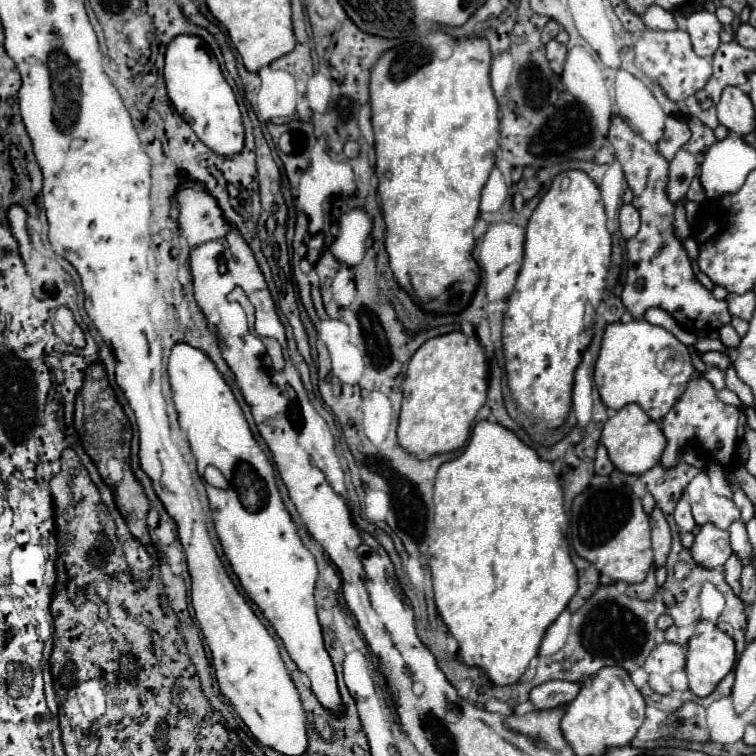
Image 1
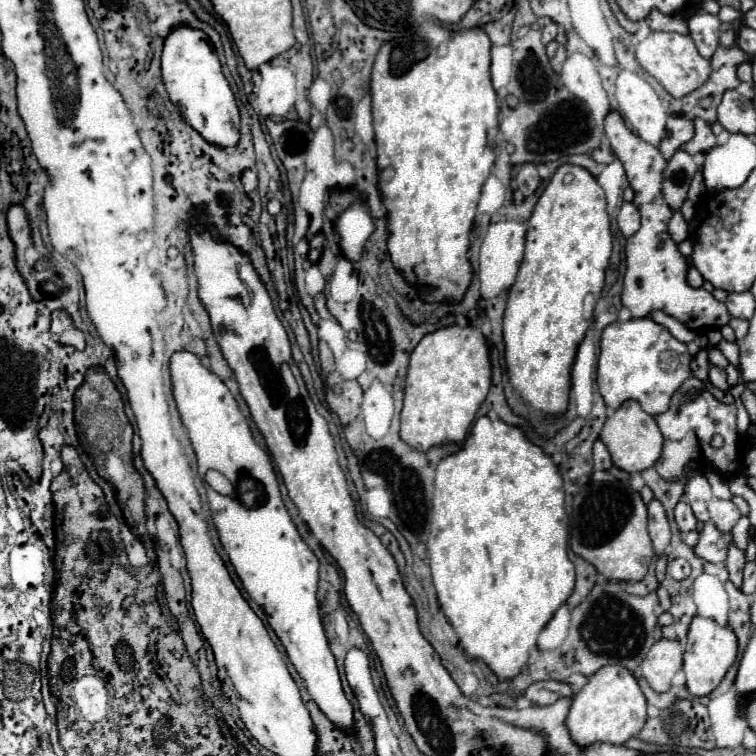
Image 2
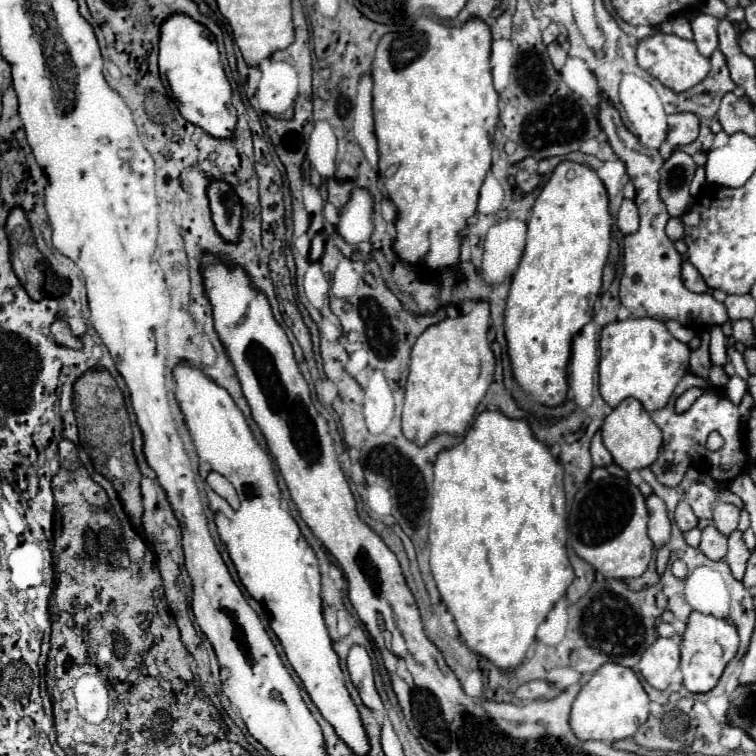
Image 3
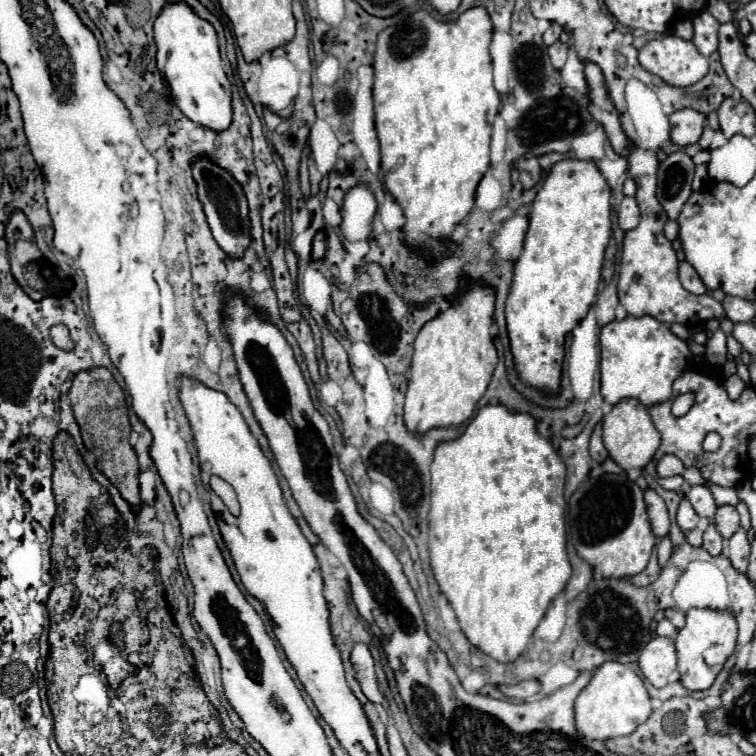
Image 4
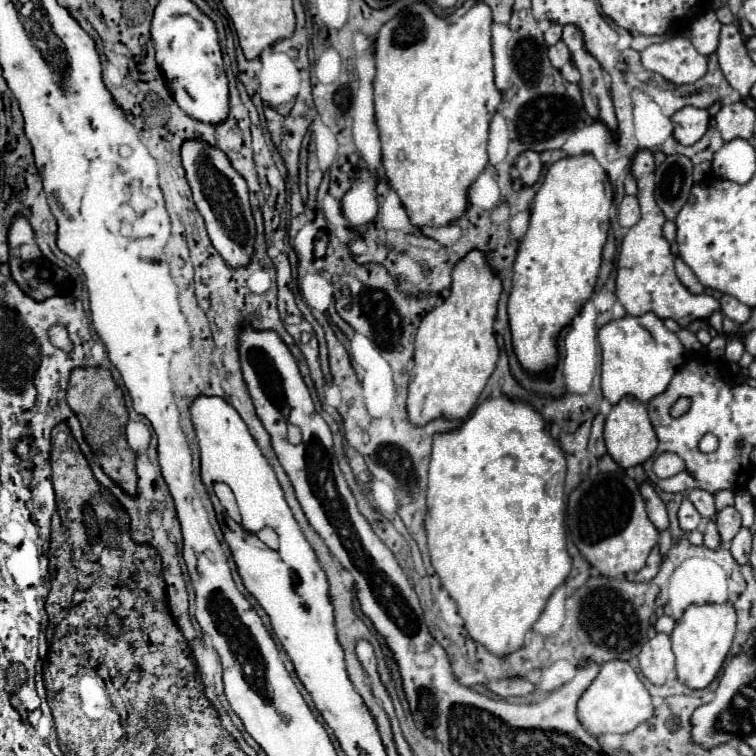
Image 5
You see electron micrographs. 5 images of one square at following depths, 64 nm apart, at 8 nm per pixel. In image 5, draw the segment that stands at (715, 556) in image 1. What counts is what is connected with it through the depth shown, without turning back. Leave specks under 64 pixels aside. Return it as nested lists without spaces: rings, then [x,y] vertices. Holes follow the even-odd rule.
[[[710,520],[708,522],[708,526],[706,526],[706,530],[704,530],[704,544],[708,546],[708,548],[712,548],[712,550],[716,550],[718,546],[720,546],[720,534],[718,534],[718,530],[716,530],[716,522],[714,520]]]

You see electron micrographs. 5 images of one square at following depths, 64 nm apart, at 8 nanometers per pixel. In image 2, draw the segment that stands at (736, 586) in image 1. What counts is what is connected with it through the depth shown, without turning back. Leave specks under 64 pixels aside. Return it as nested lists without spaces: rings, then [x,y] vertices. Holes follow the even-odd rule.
[[[730,542],[730,550],[728,550],[728,558],[726,558],[726,568],[730,572],[730,580],[740,588],[742,584],[742,570],[746,564],[746,552],[736,548],[736,544]]]

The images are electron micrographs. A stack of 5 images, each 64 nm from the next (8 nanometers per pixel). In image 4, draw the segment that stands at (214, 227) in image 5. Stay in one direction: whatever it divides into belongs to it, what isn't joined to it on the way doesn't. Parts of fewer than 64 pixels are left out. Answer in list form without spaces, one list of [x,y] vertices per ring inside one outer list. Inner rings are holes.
[[[200,156],[192,162],[192,176],[198,190],[198,200],[204,208],[210,232],[218,246],[226,252],[228,258],[238,260],[248,250],[252,238],[250,238],[250,216],[248,216],[248,200],[244,196],[244,190],[240,184],[236,184],[236,178],[220,168],[216,162],[212,162],[208,156]]]

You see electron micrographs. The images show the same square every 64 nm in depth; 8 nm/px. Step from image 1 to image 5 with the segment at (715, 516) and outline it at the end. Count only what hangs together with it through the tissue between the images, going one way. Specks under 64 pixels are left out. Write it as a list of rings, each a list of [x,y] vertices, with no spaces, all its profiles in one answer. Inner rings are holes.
[[[724,508],[722,512],[716,514],[714,520],[718,524],[718,532],[724,542],[730,542],[736,536],[736,532],[742,528],[742,516],[736,508]]]

